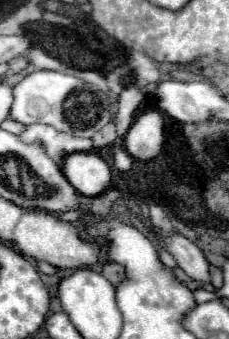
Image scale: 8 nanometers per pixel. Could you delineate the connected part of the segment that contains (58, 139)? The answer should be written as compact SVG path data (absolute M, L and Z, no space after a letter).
M32 123L28 125L22 133L20 139L24 143L40 143L46 151L46 155L58 165L62 167L64 157L78 153L78 151L94 151L94 141L92 139L80 139L80 137L72 137L68 133L62 131L54 131L50 125L42 125L42 123Z

